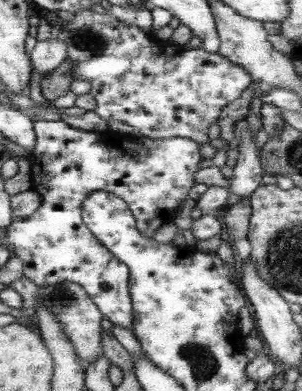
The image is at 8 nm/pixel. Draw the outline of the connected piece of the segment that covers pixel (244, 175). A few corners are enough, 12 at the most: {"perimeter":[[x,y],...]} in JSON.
{"perimeter":[[245,119],[235,126],[238,150],[228,179],[233,200],[248,200],[263,183],[256,134]]}

